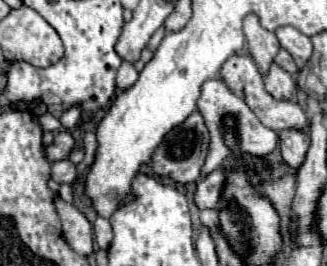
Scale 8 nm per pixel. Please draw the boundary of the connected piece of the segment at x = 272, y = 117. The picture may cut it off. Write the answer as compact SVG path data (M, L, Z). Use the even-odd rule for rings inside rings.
M233 55L225 61L225 65L221 67L221 77L227 81L229 89L241 97L249 107L251 111L259 117L259 121L269 127L269 129L275 129L275 131L283 131L283 129L295 129L295 131L305 131L309 127L309 117L305 115L305 111L299 107L299 103L295 101L287 101L287 99L275 99L273 95L269 95L265 91L265 85L263 85L263 79L261 79L261 73L257 71L257 65L253 63L251 57L245 57L245 55Z

